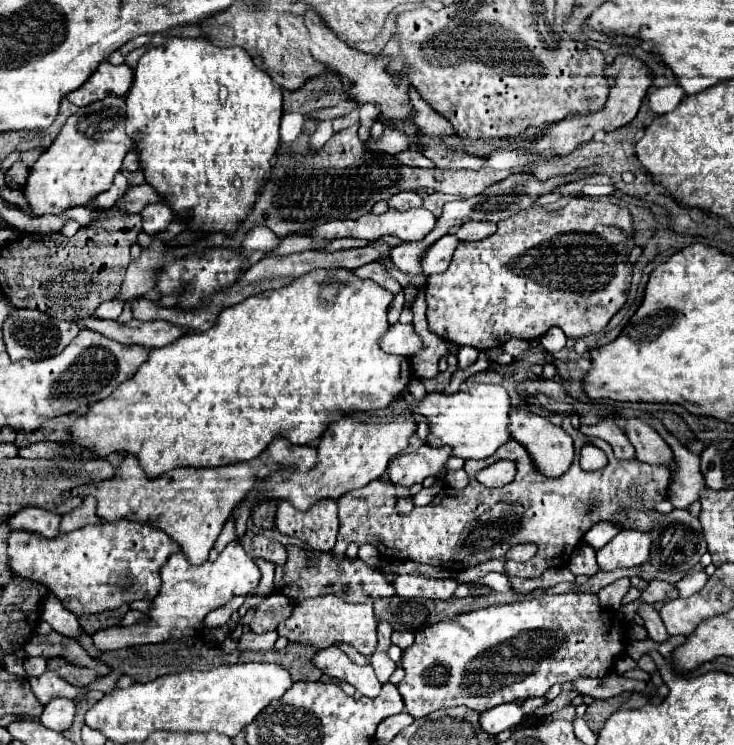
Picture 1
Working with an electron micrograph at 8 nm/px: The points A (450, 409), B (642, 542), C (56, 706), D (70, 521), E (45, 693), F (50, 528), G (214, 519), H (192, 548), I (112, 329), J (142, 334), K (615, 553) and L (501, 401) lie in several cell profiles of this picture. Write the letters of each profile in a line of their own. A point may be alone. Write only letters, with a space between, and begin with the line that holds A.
A L
B K
C
D
E
F
G H
I J

